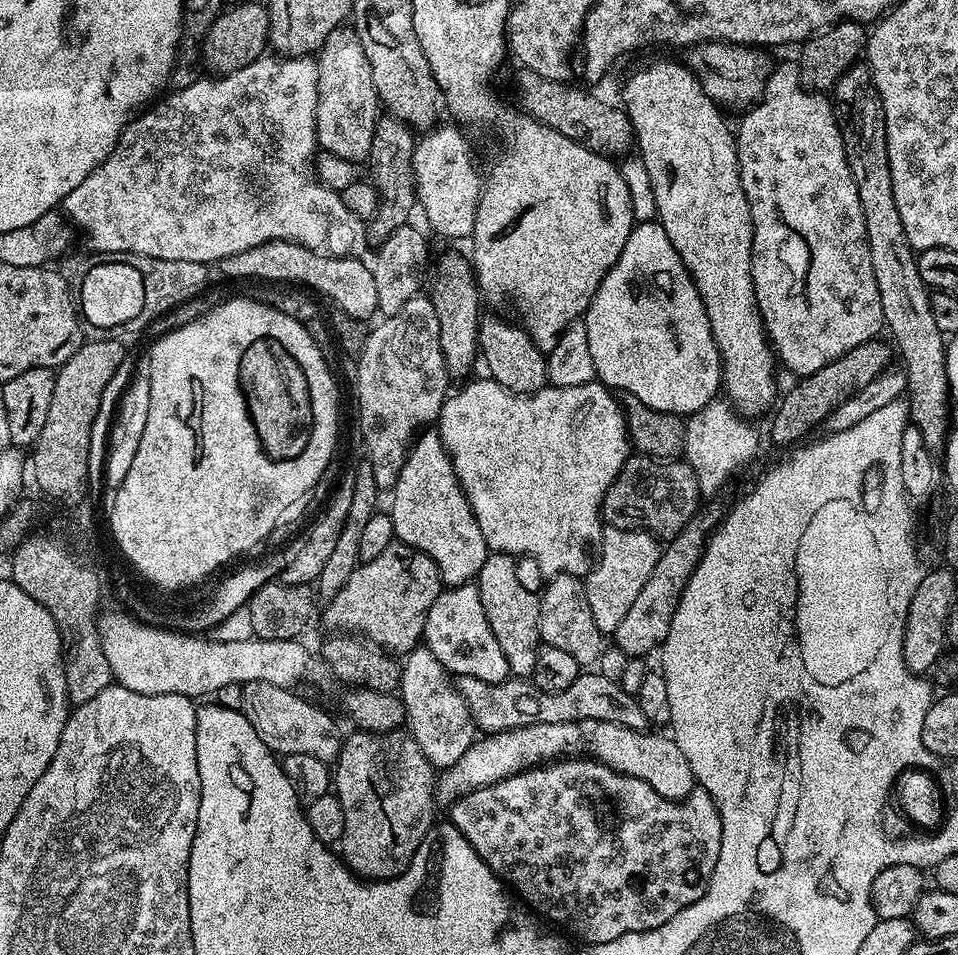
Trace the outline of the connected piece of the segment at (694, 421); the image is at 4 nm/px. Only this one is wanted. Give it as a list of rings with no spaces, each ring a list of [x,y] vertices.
[[[717,398],[702,410],[693,412],[685,421],[684,451],[685,463],[694,470],[701,495],[716,493],[730,478],[734,470],[748,463],[756,454],[758,434],[727,401]]]

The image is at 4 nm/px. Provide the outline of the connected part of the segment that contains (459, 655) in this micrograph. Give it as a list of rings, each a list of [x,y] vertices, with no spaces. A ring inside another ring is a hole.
[[[475,583],[445,587],[438,598],[434,598],[434,606],[430,606],[426,614],[422,644],[453,677],[482,678],[482,682],[509,679],[506,654],[502,654],[498,638],[494,638],[494,630],[490,630],[490,622],[486,622],[486,610],[482,610],[482,596]]]

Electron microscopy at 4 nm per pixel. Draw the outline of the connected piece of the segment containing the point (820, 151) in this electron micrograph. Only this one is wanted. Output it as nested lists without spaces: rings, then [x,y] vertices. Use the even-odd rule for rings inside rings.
[[[777,63],[768,75],[764,92],[755,104],[743,113],[740,129],[735,129],[736,153],[742,178],[742,190],[746,194],[746,202],[750,206],[752,219],[752,281],[756,287],[756,304],[760,308],[760,317],[764,320],[764,331],[768,333],[769,341],[778,357],[793,372],[793,377],[809,376],[822,366],[834,362],[839,356],[845,356],[854,346],[862,346],[862,342],[877,339],[885,327],[882,314],[882,302],[878,298],[878,286],[874,282],[874,270],[870,266],[868,253],[868,235],[866,222],[862,218],[862,202],[858,202],[858,186],[854,186],[854,178],[850,174],[850,166],[846,162],[846,150],[842,146],[842,134],[836,125],[832,113],[831,99],[823,92],[813,92],[800,83],[800,69],[795,63]],[[768,300],[812,300],[812,308],[775,308]]]

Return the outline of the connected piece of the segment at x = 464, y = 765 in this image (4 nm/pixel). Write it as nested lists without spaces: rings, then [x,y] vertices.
[[[579,720],[531,724],[505,732],[484,734],[473,741],[462,758],[437,775],[436,799],[441,805],[451,806],[473,788],[485,788],[505,780],[507,776],[524,772],[527,768],[535,768],[561,758],[591,758],[616,772],[646,782],[646,786],[662,794],[662,798],[685,800],[692,789],[697,787],[690,762],[686,762],[682,750],[678,750],[671,735],[659,736],[656,732],[659,731],[627,728],[614,722]]]

